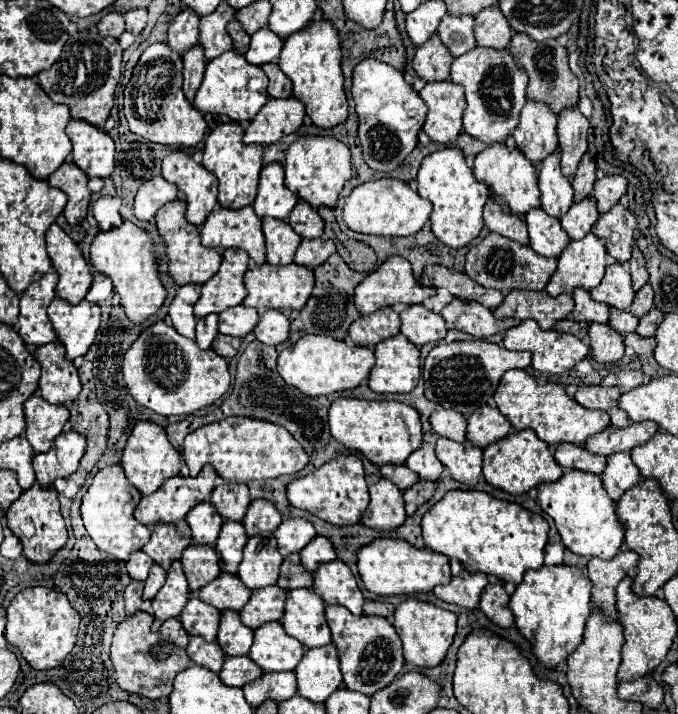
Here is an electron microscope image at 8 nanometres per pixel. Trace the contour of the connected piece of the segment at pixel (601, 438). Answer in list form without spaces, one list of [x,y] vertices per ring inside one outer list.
[[[653,420],[629,424],[627,428],[617,428],[617,426],[609,424],[603,432],[589,436],[589,440],[585,442],[585,448],[593,454],[609,456],[613,452],[625,452],[625,450],[631,450],[631,448],[647,442],[657,430],[659,430],[659,426]]]

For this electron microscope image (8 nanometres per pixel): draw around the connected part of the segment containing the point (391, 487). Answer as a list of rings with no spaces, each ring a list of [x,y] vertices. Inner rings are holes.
[[[379,478],[379,482],[369,486],[371,502],[365,510],[361,522],[373,530],[393,530],[401,526],[407,518],[403,492],[387,478]]]

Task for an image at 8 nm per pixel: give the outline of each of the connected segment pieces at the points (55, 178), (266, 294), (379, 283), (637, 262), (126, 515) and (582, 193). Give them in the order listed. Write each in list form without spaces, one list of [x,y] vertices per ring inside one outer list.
[[[63,162],[49,178],[47,182],[59,190],[63,190],[67,194],[67,206],[63,210],[67,222],[79,224],[89,210],[89,198],[91,192],[87,188],[87,176],[85,172],[81,172],[81,168],[77,168],[77,164],[73,162]]]
[[[295,262],[285,264],[285,266],[273,266],[273,264],[261,264],[253,266],[251,270],[245,272],[245,288],[247,288],[247,298],[243,300],[245,306],[253,306],[257,310],[267,310],[267,308],[279,308],[279,310],[295,310],[303,308],[305,302],[311,296],[313,290],[313,270],[299,266]]]
[[[389,256],[377,270],[373,270],[357,288],[355,288],[355,302],[361,314],[371,314],[375,310],[381,310],[385,306],[393,306],[397,302],[403,304],[421,304],[425,298],[433,296],[435,288],[433,286],[423,286],[415,280],[413,270],[409,260],[401,256]]]
[[[633,244],[633,256],[629,260],[629,272],[633,278],[633,290],[639,290],[649,280],[649,274],[645,268],[645,256],[641,254],[641,250],[635,244]]]
[[[121,464],[105,466],[103,470],[99,470],[95,474],[93,484],[89,486],[89,490],[83,496],[81,516],[83,516],[89,536],[97,544],[97,548],[113,554],[119,560],[127,560],[133,550],[139,550],[147,544],[151,530],[147,526],[143,526],[141,522],[137,522],[133,516],[133,510],[137,508],[139,500],[141,500],[141,492],[133,484],[129,484]]]
[[[587,152],[587,154],[581,158],[581,164],[579,164],[579,168],[577,168],[575,176],[573,176],[573,182],[571,182],[571,184],[573,184],[573,190],[575,190],[575,200],[583,200],[585,196],[591,194],[593,184],[595,184],[595,180],[597,180],[595,172],[597,172],[595,160],[593,160],[593,156]]]

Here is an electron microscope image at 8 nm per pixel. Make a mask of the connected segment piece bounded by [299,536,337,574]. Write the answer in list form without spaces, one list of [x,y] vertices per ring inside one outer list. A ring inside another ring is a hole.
[[[315,536],[299,554],[301,554],[301,562],[305,564],[305,568],[311,574],[317,570],[319,564],[337,558],[335,556],[335,550],[333,550],[333,544],[325,536]]]

